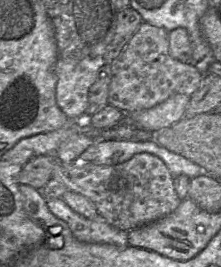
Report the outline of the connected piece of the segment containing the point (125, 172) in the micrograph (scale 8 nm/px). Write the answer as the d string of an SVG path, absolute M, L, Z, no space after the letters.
M138 153L128 161L115 165L93 162L65 164L59 160L52 177L61 181L67 190L91 200L97 213L110 225L125 231L155 222L172 213L181 203L173 178L165 163L150 153Z

